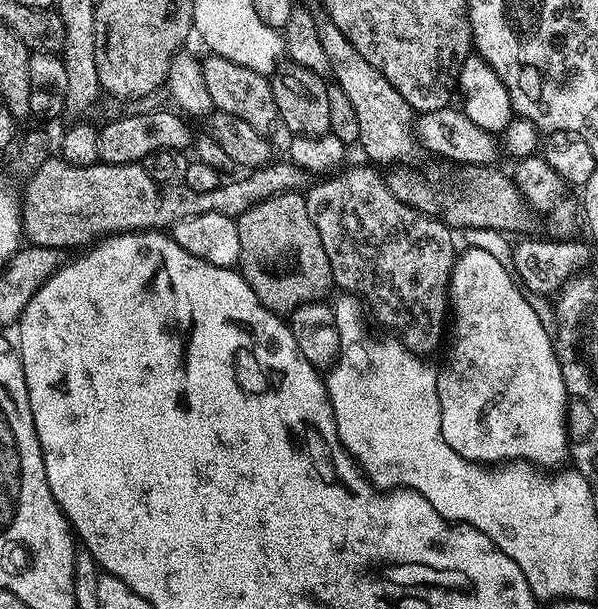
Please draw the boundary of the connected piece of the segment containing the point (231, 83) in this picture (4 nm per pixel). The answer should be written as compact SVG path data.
M218 56L204 57L202 63L205 88L211 97L212 107L216 111L245 120L245 124L261 132L261 136L265 136L276 151L290 151L293 133L285 124L285 120L281 120L277 105L274 104L268 75L258 74L241 64L233 64L233 60Z

